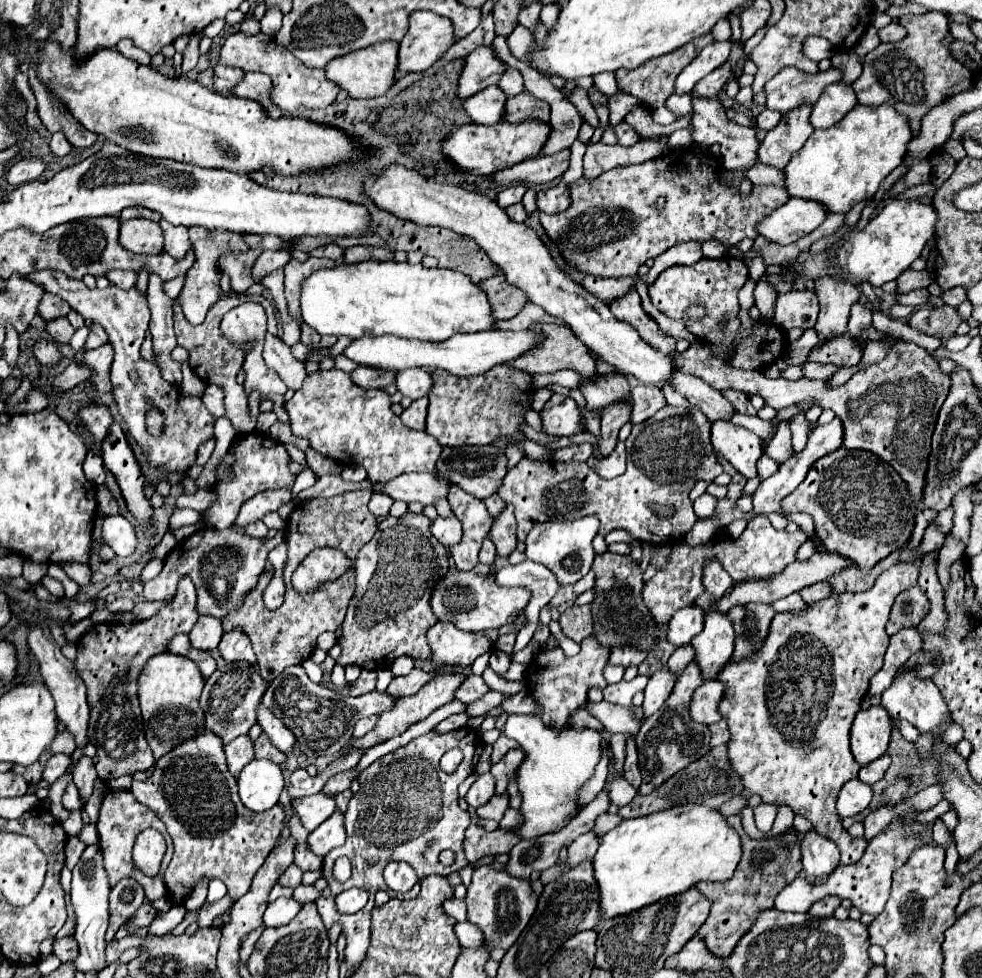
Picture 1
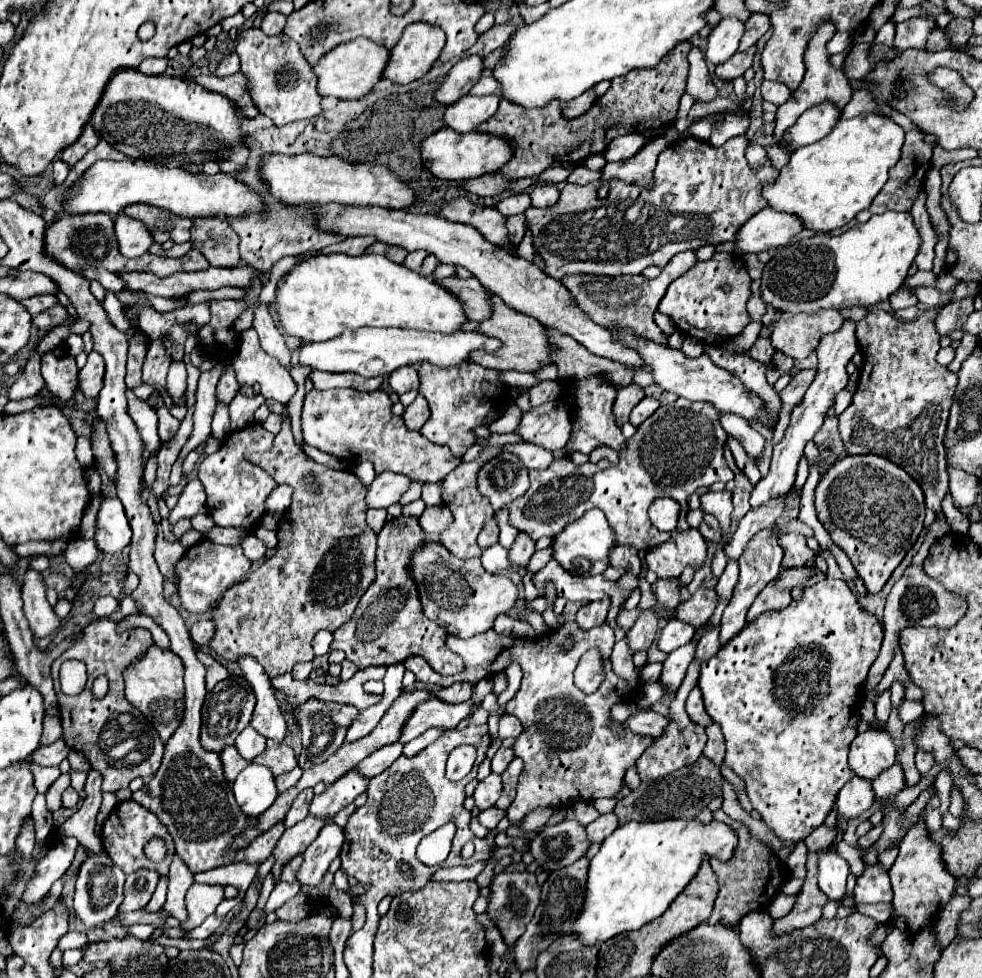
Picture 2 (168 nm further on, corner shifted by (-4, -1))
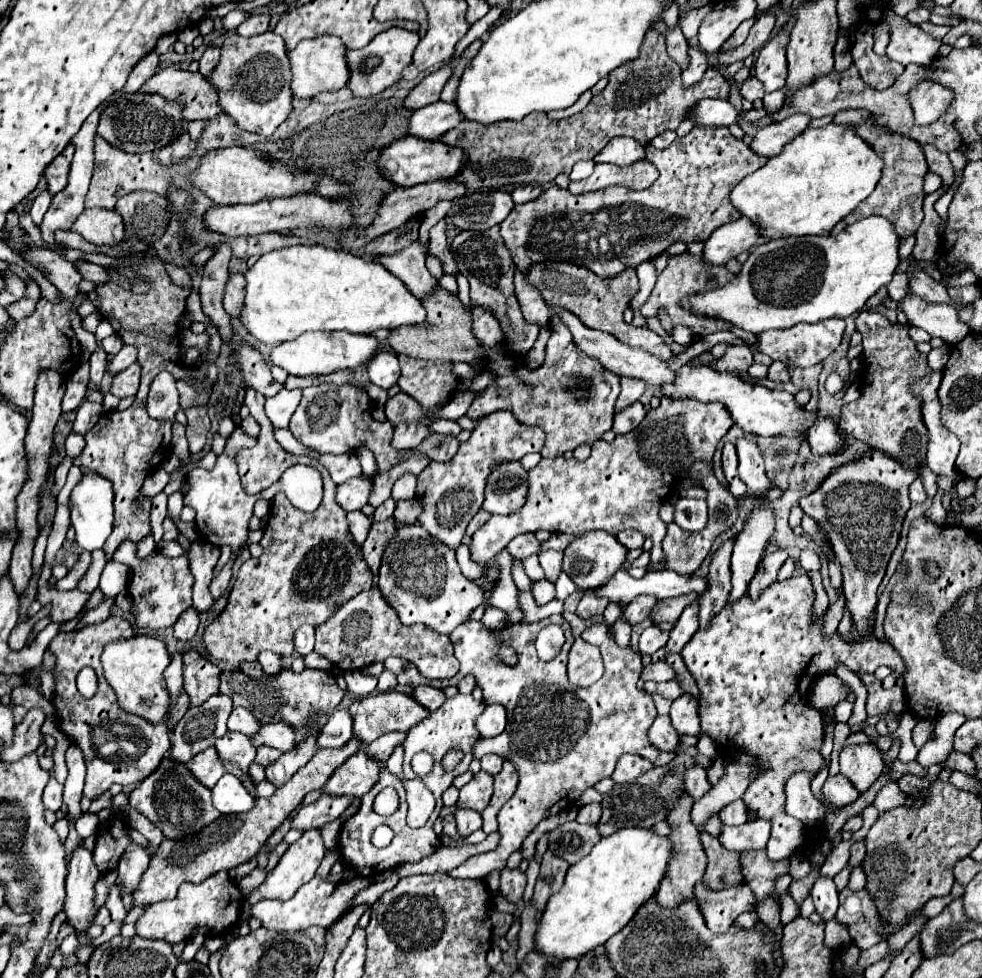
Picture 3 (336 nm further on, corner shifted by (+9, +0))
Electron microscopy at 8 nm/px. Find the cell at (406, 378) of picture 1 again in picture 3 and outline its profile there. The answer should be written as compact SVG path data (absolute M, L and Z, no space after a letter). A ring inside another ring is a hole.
M381 350L381 354L373 356L373 360L367 364L369 380L385 390L389 390L393 384L397 384L399 378L399 362L393 352Z

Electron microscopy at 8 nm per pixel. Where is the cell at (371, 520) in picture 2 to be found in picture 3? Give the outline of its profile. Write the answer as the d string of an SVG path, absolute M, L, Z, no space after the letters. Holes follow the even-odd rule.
M349 512L347 514L347 520L349 520L349 530L355 538L357 544L363 544L365 538L367 538L367 532L369 532L369 526L371 526L371 520L363 514L363 512Z

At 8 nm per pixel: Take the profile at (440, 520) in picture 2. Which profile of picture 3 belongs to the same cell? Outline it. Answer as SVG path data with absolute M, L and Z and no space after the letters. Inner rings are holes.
M415 498L413 500L405 500L405 502L397 502L393 518L399 524L415 524L419 520L419 516L421 516L421 504Z

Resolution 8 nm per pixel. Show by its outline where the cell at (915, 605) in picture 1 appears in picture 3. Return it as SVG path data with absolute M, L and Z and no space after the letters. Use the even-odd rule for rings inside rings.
M825 674L815 678L811 690L809 690L809 702L813 706L821 708L833 708L835 704L843 702L847 694L851 694L851 688L837 676L837 674Z

